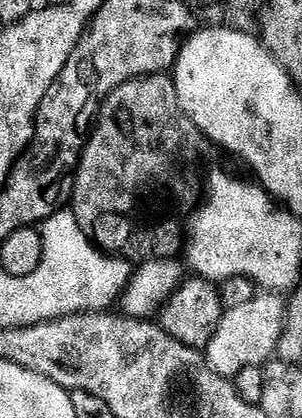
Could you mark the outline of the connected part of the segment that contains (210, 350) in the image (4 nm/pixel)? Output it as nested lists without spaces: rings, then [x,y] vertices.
[[[258,293],[254,299],[247,301],[247,305],[239,305],[235,309],[226,311],[219,321],[219,329],[215,329],[215,337],[211,337],[209,346],[204,348],[203,354],[209,368],[217,375],[234,377],[241,369],[248,366],[261,367],[276,356],[279,337],[283,333],[285,324],[286,300],[277,293]]]

